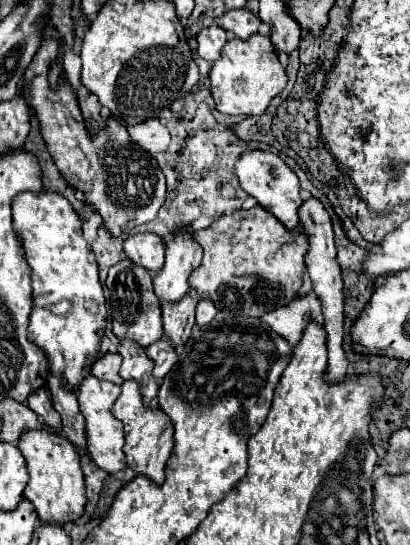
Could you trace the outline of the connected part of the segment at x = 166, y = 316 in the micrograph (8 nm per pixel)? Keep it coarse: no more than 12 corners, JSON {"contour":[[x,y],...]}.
{"contour":[[198,300],[162,302],[164,334],[174,346],[190,338]]}

